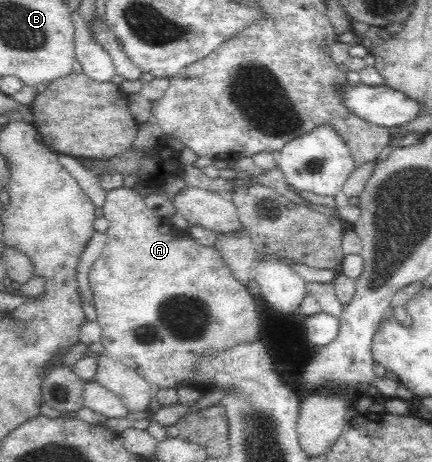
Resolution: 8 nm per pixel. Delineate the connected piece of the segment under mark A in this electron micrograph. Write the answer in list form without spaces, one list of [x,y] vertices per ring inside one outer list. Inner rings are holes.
[[[124,186],[117,187],[105,193],[105,200],[102,206],[104,218],[109,222],[109,229],[105,231],[106,242],[102,252],[95,259],[89,270],[89,286],[95,301],[94,308],[97,315],[97,322],[101,327],[100,342],[104,346],[104,352],[117,362],[137,372],[143,379],[147,380],[154,388],[175,388],[179,385],[192,383],[193,369],[197,367],[197,357],[204,356],[209,349],[223,349],[237,345],[241,341],[253,341],[259,333],[261,314],[257,311],[255,298],[249,295],[246,287],[232,276],[230,269],[226,266],[221,252],[216,248],[207,247],[191,239],[188,234],[179,232],[170,224],[170,218],[156,216],[143,201],[141,195]]]

